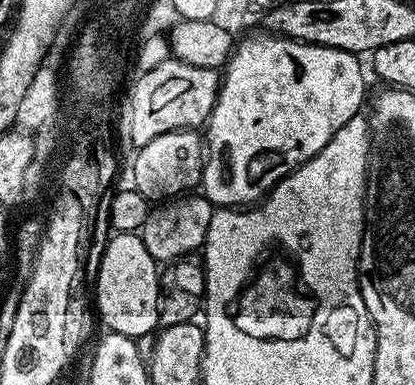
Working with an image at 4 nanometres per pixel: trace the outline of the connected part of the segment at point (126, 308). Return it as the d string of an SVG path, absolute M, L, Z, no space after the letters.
M114 233L107 243L102 258L98 261L98 307L96 313L106 324L105 328L112 333L135 339L149 338L159 328L158 294L160 292L160 265L152 255L148 255L148 247L144 247L138 233Z

